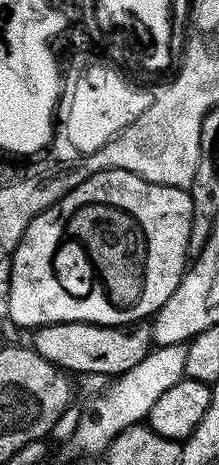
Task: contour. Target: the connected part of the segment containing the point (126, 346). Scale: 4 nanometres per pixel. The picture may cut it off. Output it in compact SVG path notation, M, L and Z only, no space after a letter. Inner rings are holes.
M145 320L132 321L129 325L93 325L87 321L65 321L41 325L33 330L32 348L57 369L65 369L71 375L91 372L106 375L110 379L127 373L152 348L152 329Z

